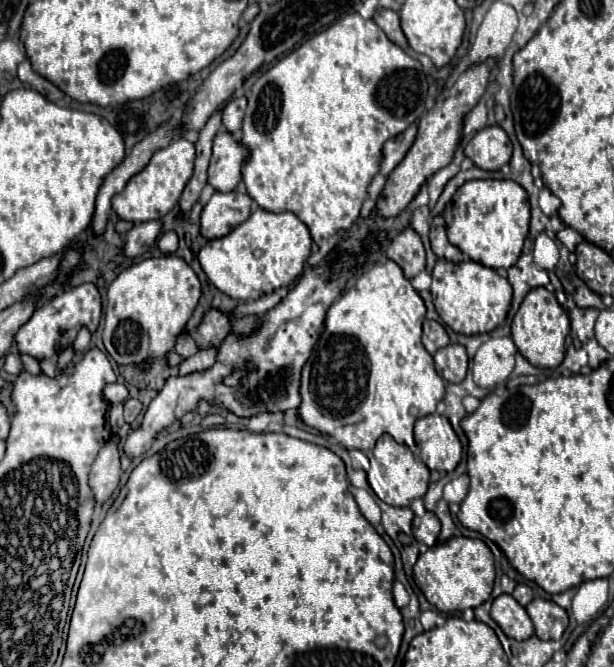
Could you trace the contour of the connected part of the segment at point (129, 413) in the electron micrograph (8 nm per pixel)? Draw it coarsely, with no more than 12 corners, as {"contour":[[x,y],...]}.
{"contour":[[139,400],[125,402],[125,422],[131,422],[141,412]]}

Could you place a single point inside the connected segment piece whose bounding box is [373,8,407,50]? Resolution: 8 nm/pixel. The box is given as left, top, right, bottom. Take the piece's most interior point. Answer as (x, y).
(387, 20)

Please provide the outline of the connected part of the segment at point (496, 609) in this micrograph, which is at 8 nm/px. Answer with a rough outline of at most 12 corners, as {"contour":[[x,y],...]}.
{"contour":[[509,594],[493,600],[491,618],[515,640],[533,636],[525,608]]}

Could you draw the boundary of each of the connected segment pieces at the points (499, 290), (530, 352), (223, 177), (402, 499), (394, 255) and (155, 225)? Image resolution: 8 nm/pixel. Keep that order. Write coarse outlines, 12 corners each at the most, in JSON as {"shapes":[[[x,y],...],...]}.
{"shapes":[[[439,258],[433,304],[459,334],[503,324],[511,284],[475,260]],[[533,288],[511,322],[517,350],[537,368],[565,358],[569,314]],[[229,132],[213,140],[209,184],[231,192],[247,150]],[[383,434],[367,480],[383,502],[423,498],[429,468]],[[413,228],[391,240],[385,256],[409,280],[425,270],[425,248]],[[161,222],[135,224],[125,234],[123,254],[145,254],[159,236]]]}

